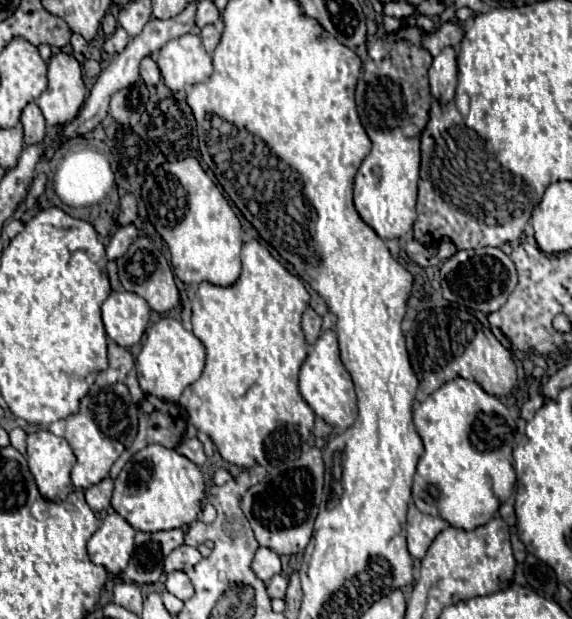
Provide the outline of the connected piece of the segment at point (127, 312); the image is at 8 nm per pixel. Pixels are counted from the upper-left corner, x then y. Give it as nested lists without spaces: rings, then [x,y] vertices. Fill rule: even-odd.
[[[110,292],[102,304],[102,320],[108,338],[120,346],[134,346],[150,320],[150,306],[134,292]]]

